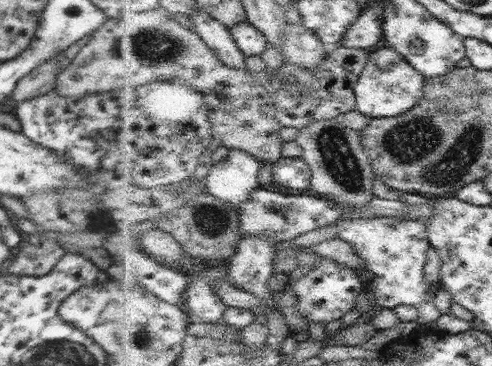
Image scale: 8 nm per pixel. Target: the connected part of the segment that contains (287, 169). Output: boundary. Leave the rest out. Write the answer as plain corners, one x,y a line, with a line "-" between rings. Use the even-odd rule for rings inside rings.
304,156
281,158
274,165
275,181
285,187
310,192
312,187
312,169

